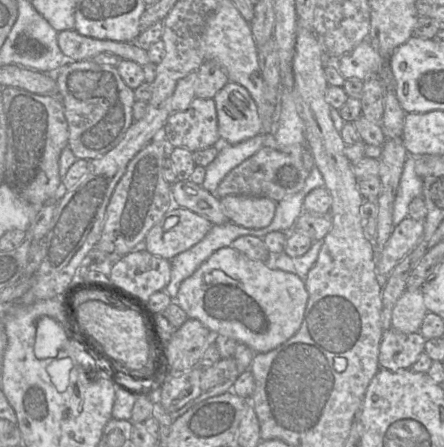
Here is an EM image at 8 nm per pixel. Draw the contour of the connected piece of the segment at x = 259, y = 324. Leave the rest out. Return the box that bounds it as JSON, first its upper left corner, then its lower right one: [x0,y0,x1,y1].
[175,247,308,353]

